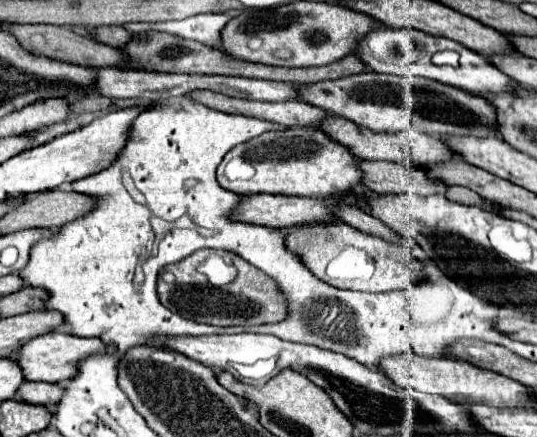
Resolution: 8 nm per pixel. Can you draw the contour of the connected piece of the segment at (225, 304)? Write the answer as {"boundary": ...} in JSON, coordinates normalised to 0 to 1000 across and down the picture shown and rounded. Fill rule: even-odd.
{"boundary":[[[367,572],[363,581],[348,586],[345,595],[330,604],[315,604],[292,645],[292,668],[300,677],[300,691],[318,705],[322,714],[333,714],[337,723],[348,723],[363,737],[400,741],[400,746],[475,746],[475,741],[501,741],[520,737],[531,728],[534,705],[531,686],[523,686],[523,673],[505,636],[497,636],[490,622],[460,604],[453,590],[419,577],[419,572]],[[393,581],[404,581],[441,613],[441,636],[419,654],[397,654],[367,613],[374,600],[382,600]]]}

